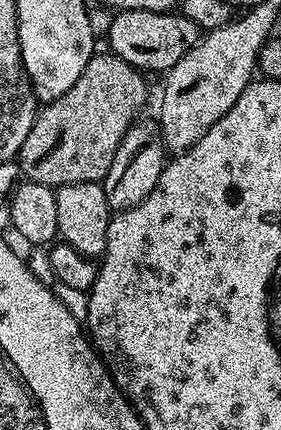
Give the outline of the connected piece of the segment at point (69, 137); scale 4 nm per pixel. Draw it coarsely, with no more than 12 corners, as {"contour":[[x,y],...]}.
{"contour":[[97,52],[37,112],[24,181],[103,182],[148,97]]}

